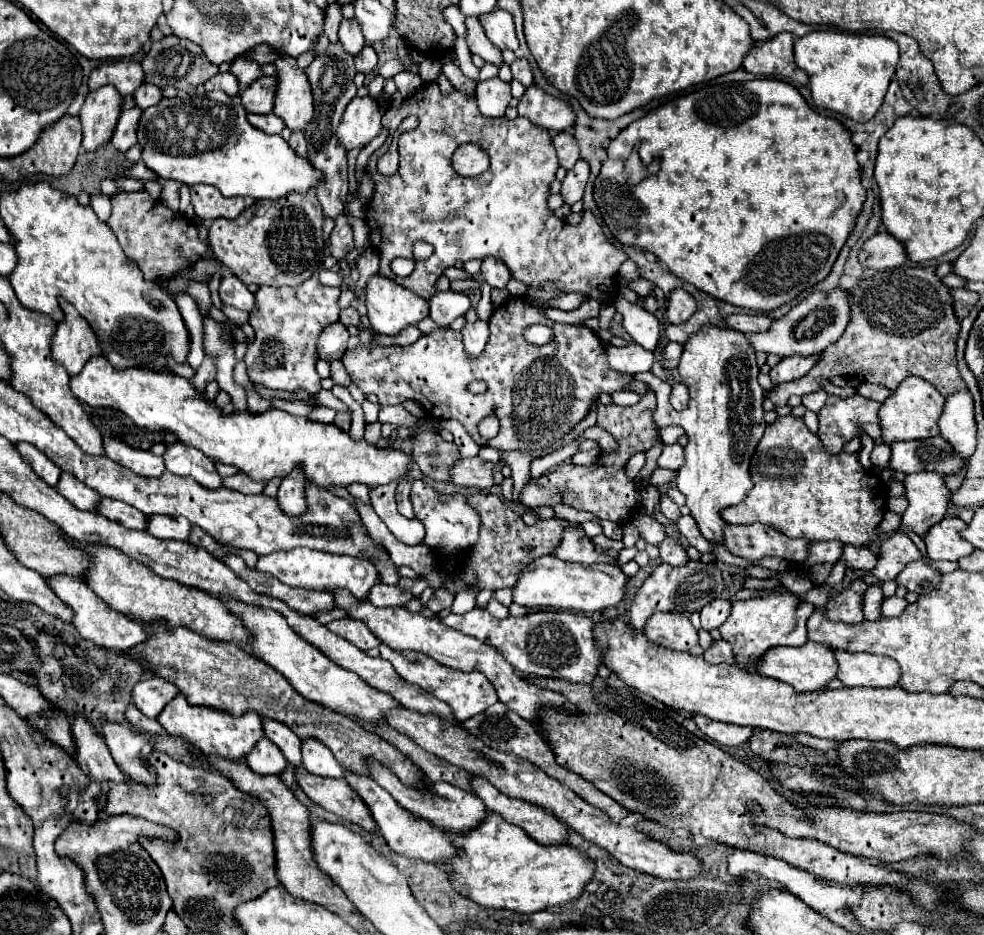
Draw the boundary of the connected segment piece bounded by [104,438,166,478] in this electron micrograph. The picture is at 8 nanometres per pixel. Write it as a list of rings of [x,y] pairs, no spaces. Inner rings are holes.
[[[104,438],[104,450],[110,460],[130,468],[132,472],[136,472],[144,478],[160,478],[166,472],[164,460],[160,456],[154,456],[144,450],[136,450],[120,440]]]

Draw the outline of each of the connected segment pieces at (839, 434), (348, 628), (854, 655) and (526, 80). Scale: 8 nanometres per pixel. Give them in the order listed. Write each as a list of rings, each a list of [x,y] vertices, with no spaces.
[[[854,394],[850,398],[828,396],[826,404],[818,412],[818,438],[828,454],[840,454],[844,444],[852,438],[866,434],[866,424],[880,424],[880,402]]]
[[[344,618],[344,620],[332,620],[326,624],[328,630],[332,630],[334,634],[342,636],[344,640],[352,642],[354,646],[358,646],[360,650],[370,650],[380,646],[382,642],[378,640],[378,636],[374,636],[370,632],[370,628],[360,622],[360,620],[352,620],[352,618]]]
[[[834,650],[838,662],[836,678],[848,686],[874,686],[890,688],[898,684],[898,664],[892,658],[866,654],[866,652],[846,652]]]
[[[518,58],[518,60],[510,66],[510,70],[512,70],[514,80],[522,82],[526,88],[530,88],[530,86],[534,84],[534,78],[532,78],[532,68],[530,68],[530,64],[526,62],[526,58]]]

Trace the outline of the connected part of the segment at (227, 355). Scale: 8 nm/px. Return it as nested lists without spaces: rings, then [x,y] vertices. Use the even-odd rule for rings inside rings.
[[[202,316],[204,320],[204,352],[216,358],[218,366],[218,378],[216,382],[220,384],[222,390],[226,390],[232,396],[234,410],[244,410],[246,408],[246,392],[242,386],[238,386],[232,380],[232,370],[236,366],[234,358],[234,346],[228,340],[228,330],[224,324],[214,322],[208,316]]]

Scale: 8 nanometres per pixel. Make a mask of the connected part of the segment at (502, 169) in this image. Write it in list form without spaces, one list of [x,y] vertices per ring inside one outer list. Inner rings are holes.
[[[424,84],[420,86],[410,98],[404,100],[404,104],[394,110],[386,110],[382,116],[382,124],[390,128],[390,136],[396,132],[400,122],[404,120],[404,114],[418,116],[418,128],[400,136],[400,168],[394,176],[384,176],[376,170],[378,150],[368,160],[368,172],[372,180],[376,182],[374,196],[366,210],[366,224],[372,238],[372,246],[380,252],[380,276],[386,276],[400,286],[408,288],[410,292],[418,294],[424,300],[430,300],[436,290],[434,282],[442,276],[442,272],[448,266],[454,266],[456,260],[468,262],[468,260],[484,260],[488,256],[494,256],[502,260],[510,274],[526,284],[528,288],[542,288],[546,282],[556,284],[556,288],[562,294],[576,292],[590,298],[596,298],[604,304],[614,302],[614,296],[618,294],[618,268],[628,258],[624,250],[614,246],[602,232],[602,226],[594,218],[590,210],[582,212],[580,224],[572,226],[564,218],[558,218],[548,208],[548,196],[550,196],[550,184],[554,182],[554,174],[558,170],[558,158],[556,150],[552,146],[552,138],[548,130],[542,130],[540,126],[534,126],[526,118],[508,120],[502,118],[486,118],[480,114],[474,98],[466,98],[464,94],[452,90],[452,94],[442,96],[438,84]],[[460,144],[478,144],[484,152],[490,156],[490,168],[474,178],[464,178],[454,172],[452,168],[452,154]],[[416,240],[430,242],[434,246],[434,254],[428,260],[416,260],[414,272],[406,278],[396,276],[390,270],[390,262],[398,256],[402,258],[414,258],[412,256],[412,244]]]

